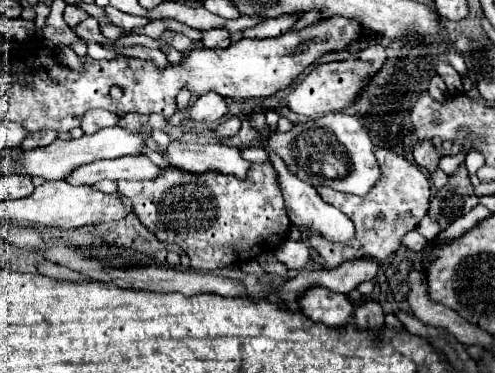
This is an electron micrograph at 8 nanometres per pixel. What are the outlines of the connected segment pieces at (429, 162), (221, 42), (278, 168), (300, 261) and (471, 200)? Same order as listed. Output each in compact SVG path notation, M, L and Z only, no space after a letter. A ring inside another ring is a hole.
M418 141L414 145L414 149L412 149L412 155L414 155L414 161L420 167L424 167L428 171L434 171L438 167L438 161L446 155L446 152L442 147L438 149L432 143L428 143L428 141Z
M210 29L210 31L202 31L202 41L203 45L206 47L226 47L230 45L230 31L226 29Z
M270 153L270 161L272 161L274 171L276 171L276 175L278 175L278 187L280 187L282 195L284 195L286 211L288 211L290 223L292 223L294 227L306 227L306 229L308 229L308 227L314 227L316 231L320 231L320 233L322 233L328 241L332 241L332 243L348 243L348 241L354 237L354 225L350 223L350 219L348 219L342 211L338 211L336 207L332 207L332 205L328 205L326 201L322 201L322 197L318 195L318 191L316 191L310 183L298 179L298 177L286 167L286 163L284 163L278 155Z
M282 241L276 251L276 259L286 265L286 269L304 269L306 263L310 261L310 249L306 243L296 243L296 241Z
M462 163L448 177L448 183L432 199L428 215L434 217L434 219L438 219L440 227L446 229L456 217L468 213L476 203L478 203L478 197L474 193L474 185L470 183L468 169Z

